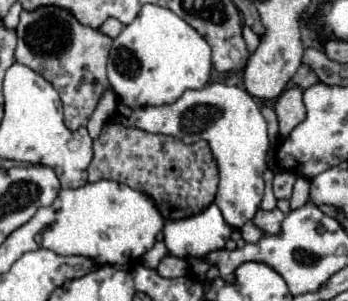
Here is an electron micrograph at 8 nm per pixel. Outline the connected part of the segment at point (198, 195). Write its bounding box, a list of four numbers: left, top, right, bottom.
[88,123,218,221]

